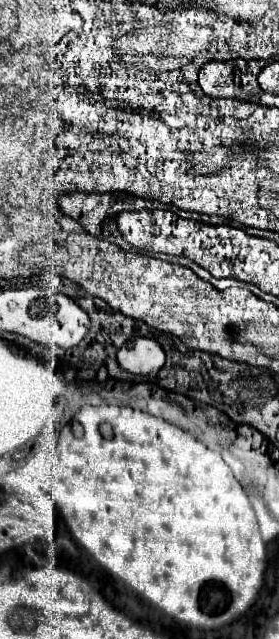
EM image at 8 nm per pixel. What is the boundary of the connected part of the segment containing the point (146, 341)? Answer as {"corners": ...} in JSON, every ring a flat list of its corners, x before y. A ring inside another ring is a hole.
{"corners":[[135,337,117,351,117,361,121,369,129,373,149,375,157,373,165,365,165,351,155,339]]}

